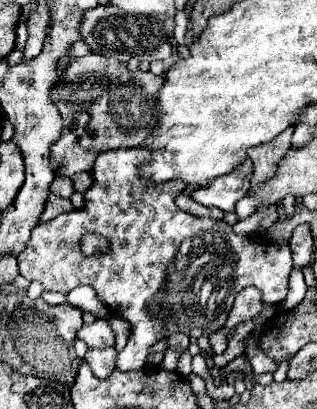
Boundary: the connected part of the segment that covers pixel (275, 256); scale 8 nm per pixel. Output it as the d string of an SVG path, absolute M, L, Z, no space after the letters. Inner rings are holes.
M121 148L99 154L93 166L93 186L85 192L83 210L73 210L59 214L49 222L39 222L31 230L31 240L27 248L17 256L21 276L29 282L37 280L45 290L71 292L81 284L95 288L99 300L103 300L109 310L131 322L133 332L123 352L117 354L117 370L129 372L139 370L147 364L147 350L155 342L181 332L193 338L211 336L225 326L225 320L233 308L233 300L245 286L257 286L263 294L263 302L277 306L285 300L289 290L289 272L293 270L289 242L275 244L267 242L263 246L251 234L237 234L225 220L195 218L177 208L175 198L185 188L181 180L169 180L163 184L145 182L139 178L139 166L151 161L147 148ZM87 232L105 236L111 242L111 252L101 256L85 258L81 254L79 242Z

